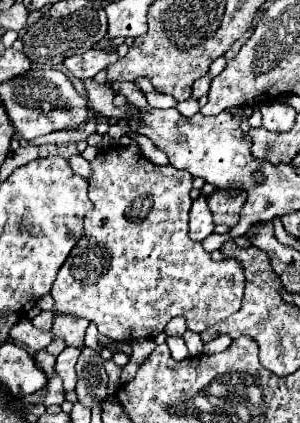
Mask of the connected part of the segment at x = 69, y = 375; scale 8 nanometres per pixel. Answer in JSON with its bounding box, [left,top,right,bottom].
[55,346,79,390]

